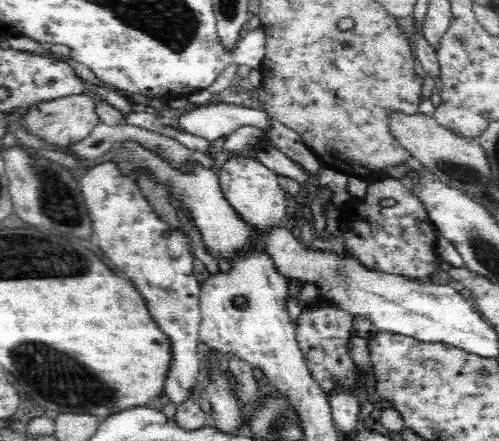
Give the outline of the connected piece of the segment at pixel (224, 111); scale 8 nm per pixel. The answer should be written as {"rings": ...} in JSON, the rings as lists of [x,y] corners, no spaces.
{"rings":[[[217,100],[187,111],[179,118],[180,127],[185,132],[203,137],[210,142],[233,133],[243,125],[253,125],[267,133],[270,121],[271,117],[264,110]]]}

